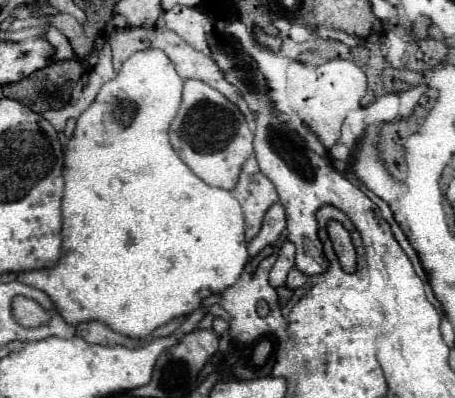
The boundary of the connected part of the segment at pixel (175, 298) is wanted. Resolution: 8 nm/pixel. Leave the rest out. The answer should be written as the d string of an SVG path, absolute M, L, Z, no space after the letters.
M161 49L137 51L123 63L117 77L107 81L101 87L95 101L77 119L75 133L69 139L67 151L63 157L63 205L61 205L61 209L63 209L63 233L61 233L63 235L63 257L51 269L23 271L17 275L17 279L21 283L25 281L27 285L45 291L51 297L55 309L63 315L63 319L69 325L79 325L83 321L101 321L107 327L111 327L115 333L121 333L125 337L147 339L157 327L165 325L171 319L189 315L191 311L201 307L203 299L231 287L239 279L239 275L241 275L241 271L249 259L247 241L245 241L245 233L243 233L243 211L241 211L239 201L235 201L231 191L211 187L205 181L201 181L181 161L181 157L175 153L175 149L169 143L169 125L171 125L171 121L179 109L179 103L181 103L181 89L183 89L183 79L177 75L169 57Z

